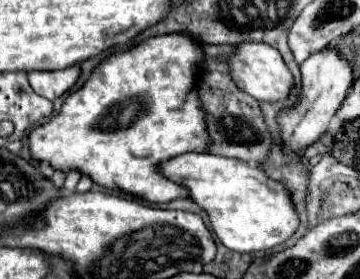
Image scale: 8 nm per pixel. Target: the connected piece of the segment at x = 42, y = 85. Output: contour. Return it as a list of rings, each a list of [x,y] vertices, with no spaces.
[[[67,67],[63,71],[29,71],[29,83],[31,89],[53,101],[57,97],[61,97],[65,91],[69,91],[73,87],[73,83],[79,77],[79,67]]]

